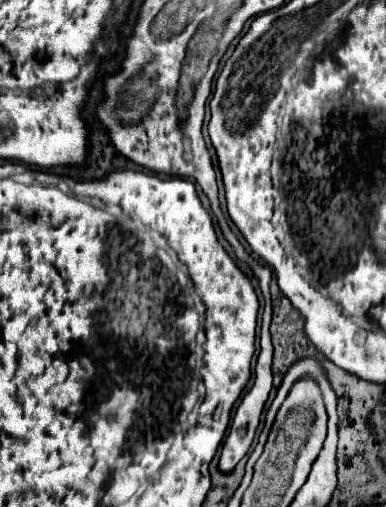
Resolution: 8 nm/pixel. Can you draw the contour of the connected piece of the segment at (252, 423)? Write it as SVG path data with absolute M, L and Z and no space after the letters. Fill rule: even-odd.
M261 264L251 266L251 270L253 270L253 274L255 274L257 280L259 280L259 288L261 289L265 301L259 338L259 346L261 346L261 350L259 350L259 356L257 356L253 388L243 396L241 404L237 406L235 416L233 416L233 422L231 422L231 428L229 428L229 436L227 436L225 446L223 446L223 452L221 452L221 460L219 460L219 468L221 468L221 472L231 472L231 470L235 468L235 464L237 464L237 462L239 462L239 460L249 452L251 442L253 442L253 438L255 438L255 430L257 430L257 426L259 426L259 416L261 416L263 406L265 406L265 402L267 402L267 398L269 398L269 392L271 392L271 388L273 388L273 384L271 384L271 356L273 356L273 346L271 346L271 335L269 331L272 319L270 282L273 273L272 270L267 268L267 266L261 266Z

